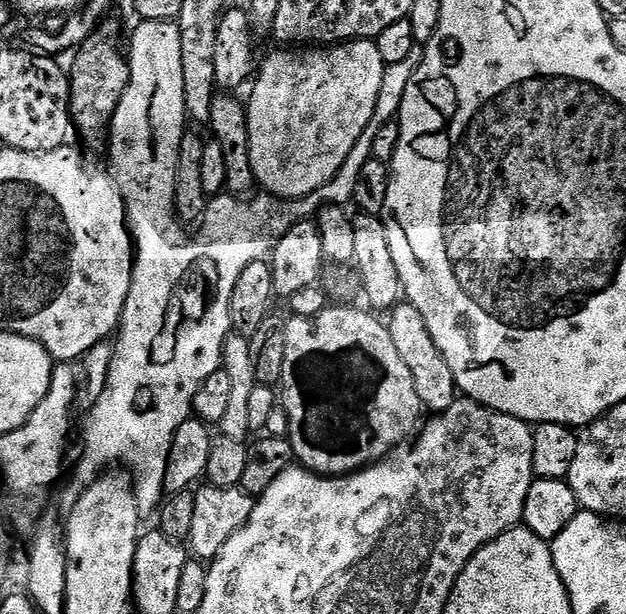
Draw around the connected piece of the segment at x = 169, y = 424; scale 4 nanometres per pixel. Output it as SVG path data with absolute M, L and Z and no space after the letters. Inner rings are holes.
M141 20L139 24L132 33L132 46L127 46L126 49L130 79L110 126L110 173L124 200L124 210L128 213L128 231L132 235L134 246L130 295L124 304L124 314L120 317L120 327L114 337L112 362L103 378L100 398L91 406L88 422L84 425L84 450L76 465L76 481L80 487L87 487L105 471L119 466L116 464L121 461L122 464L129 465L124 467L130 470L134 482L136 504L141 510L148 511L152 508L155 510L165 496L164 480L170 447L174 443L174 431L178 431L178 427L182 427L182 423L193 416L192 404L198 387L206 383L206 379L210 379L214 371L222 368L224 340L233 332L230 299L234 295L234 283L238 283L238 275L242 275L242 271L246 271L250 263L271 258L272 249L280 242L280 237L290 231L292 225L315 218L326 205L344 207L355 198L358 175L362 175L362 167L373 160L374 135L378 135L381 127L399 114L406 87L424 58L424 45L417 44L410 55L406 55L406 59L385 68L382 91L378 91L374 115L366 131L362 131L354 151L346 155L346 163L338 167L334 179L330 179L327 185L305 197L291 199L271 195L253 196L251 199L231 195L213 196L208 202L204 220L199 222L197 229L200 230L191 237L177 217L174 203L178 151L186 132L182 35L176 21Z

